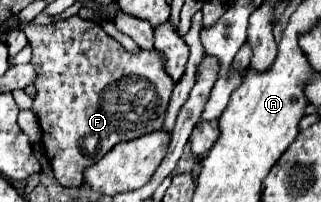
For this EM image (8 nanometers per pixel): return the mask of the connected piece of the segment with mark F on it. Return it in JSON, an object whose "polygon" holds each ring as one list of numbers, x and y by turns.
{"polygon":[[70,16,66,20,24,28,28,42,32,44,30,64,38,66,34,112,42,126,42,148,54,168,54,178,62,186,80,186,82,170,96,164,106,152,110,152,122,140,134,140,154,130,160,130,166,118,174,82,164,70,164,58,158,50,138,50,130,54,116,38,108,36,92,20]]}

